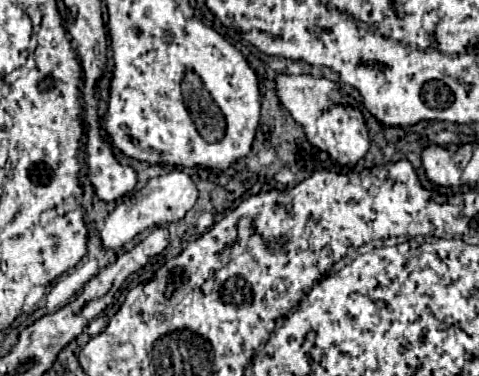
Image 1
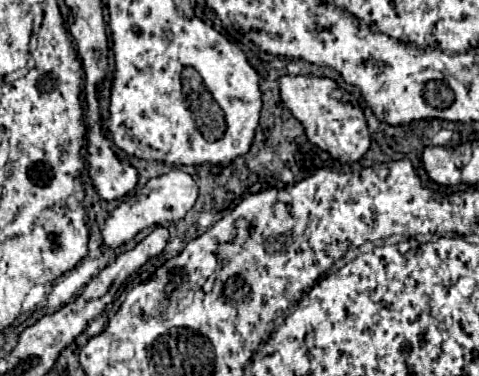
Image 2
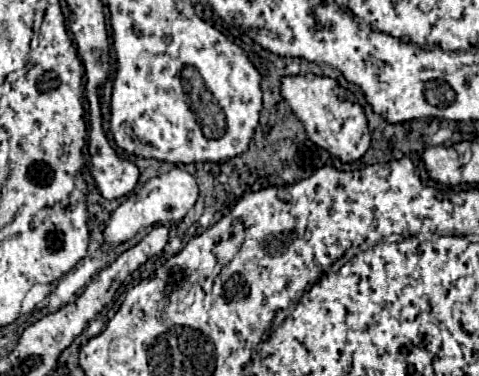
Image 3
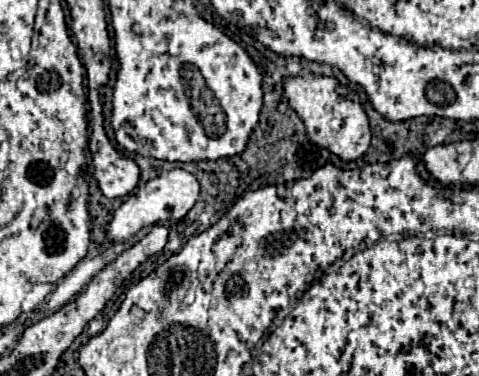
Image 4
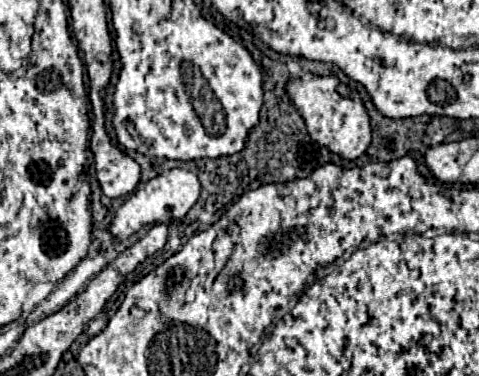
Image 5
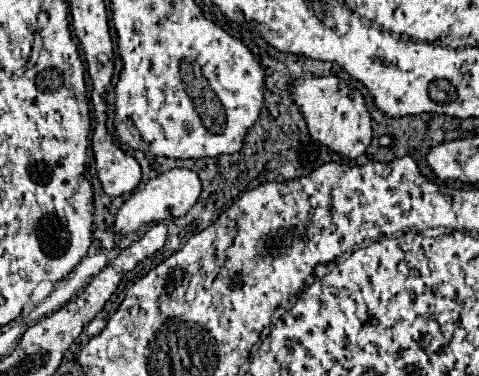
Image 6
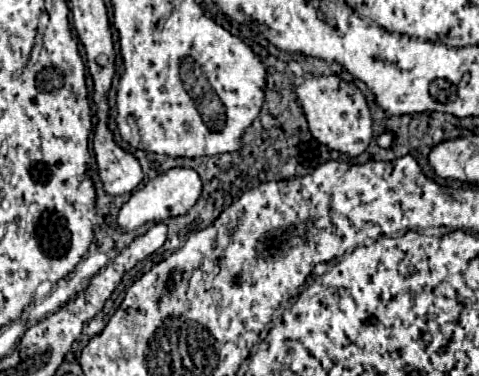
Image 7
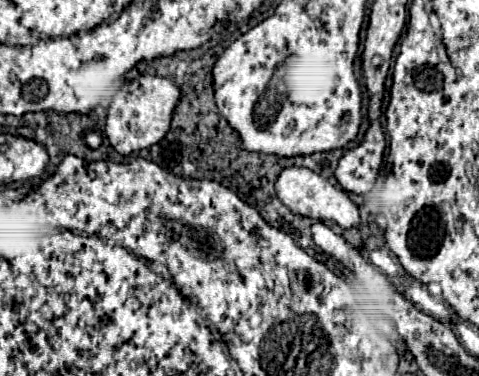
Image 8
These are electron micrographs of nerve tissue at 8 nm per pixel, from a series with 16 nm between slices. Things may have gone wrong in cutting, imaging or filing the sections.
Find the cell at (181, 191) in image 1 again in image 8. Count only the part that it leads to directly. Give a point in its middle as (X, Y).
(310, 195)

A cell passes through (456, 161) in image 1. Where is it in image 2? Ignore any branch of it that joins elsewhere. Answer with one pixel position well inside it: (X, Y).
(444, 166)

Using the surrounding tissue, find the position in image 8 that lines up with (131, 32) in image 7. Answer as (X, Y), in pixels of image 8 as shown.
(347, 32)

